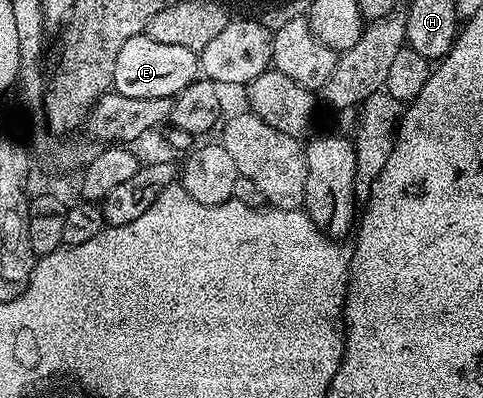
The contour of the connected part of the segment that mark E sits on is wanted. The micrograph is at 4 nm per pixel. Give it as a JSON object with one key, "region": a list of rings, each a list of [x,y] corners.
{"region":[[[145,33],[124,41],[116,53],[113,90],[124,97],[168,97],[179,95],[189,83],[200,75],[200,55],[184,45],[163,45],[152,41]]]}

